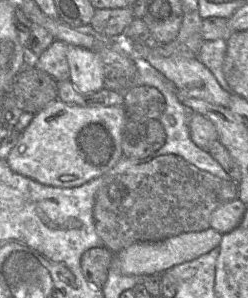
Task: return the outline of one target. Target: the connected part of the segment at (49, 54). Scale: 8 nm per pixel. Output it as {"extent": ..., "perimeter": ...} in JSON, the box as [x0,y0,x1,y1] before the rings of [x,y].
{"extent":[29,40,70,81],"perimeter":[[[54,40],[54,42],[37,57],[29,57],[29,62],[47,72],[56,81],[70,79],[70,67],[67,60],[69,44]]]}

